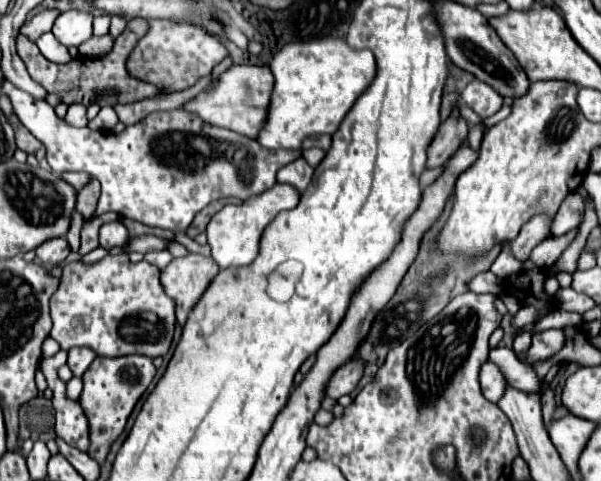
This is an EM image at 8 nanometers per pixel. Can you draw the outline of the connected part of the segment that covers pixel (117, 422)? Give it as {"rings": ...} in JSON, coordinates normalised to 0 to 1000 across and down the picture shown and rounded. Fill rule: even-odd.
{"rings":[[[208,738],[208,742],[161,742],[155,759],[141,771],[138,813],[131,825],[131,842],[138,846],[141,867],[148,867],[148,933],[145,946],[155,950],[165,967],[175,963],[185,925],[205,900],[211,867],[218,863],[231,825],[245,813],[258,784],[255,751],[241,738]]]}

